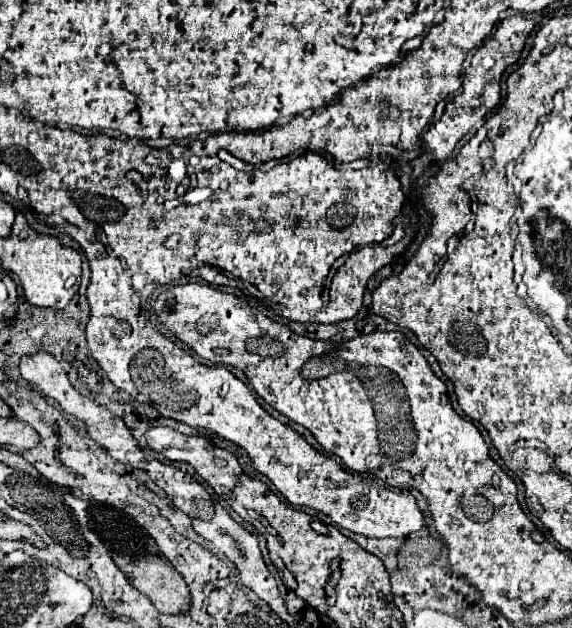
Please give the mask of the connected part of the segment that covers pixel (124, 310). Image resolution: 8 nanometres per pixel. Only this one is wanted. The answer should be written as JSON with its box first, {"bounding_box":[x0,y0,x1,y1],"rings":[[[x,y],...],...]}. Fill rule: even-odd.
{"bounding_box":[86,253,424,539],"rings":[[[110,253],[110,265],[114,267],[114,273],[100,273],[100,283],[96,283],[96,279],[90,277],[90,285],[86,289],[86,299],[90,305],[90,321],[86,325],[86,339],[88,339],[90,353],[96,357],[100,367],[108,373],[110,381],[118,389],[128,391],[140,403],[152,405],[164,417],[182,421],[192,427],[208,429],[220,435],[222,439],[236,443],[248,453],[254,467],[274,483],[274,487],[286,497],[290,505],[306,505],[316,511],[322,511],[338,527],[344,527],[348,531],[354,531],[366,537],[378,537],[378,539],[406,537],[424,527],[424,513],[420,511],[416,499],[410,493],[396,493],[374,481],[364,481],[362,475],[358,473],[344,471],[334,459],[316,451],[298,431],[294,431],[292,427],[268,415],[260,407],[252,391],[228,369],[216,367],[216,365],[208,367],[198,363],[192,355],[180,349],[172,339],[162,335],[148,315],[140,315],[140,309],[131,309],[130,305],[124,302],[124,297],[119,291],[118,259],[112,253]]]}

